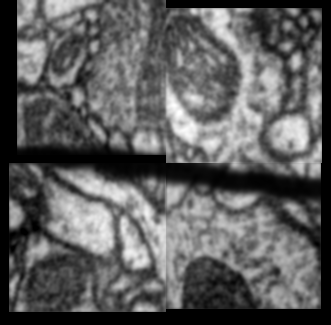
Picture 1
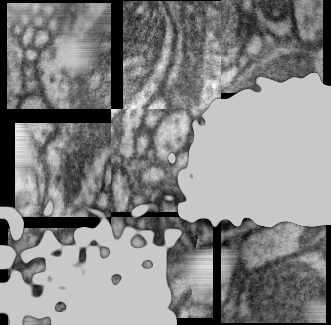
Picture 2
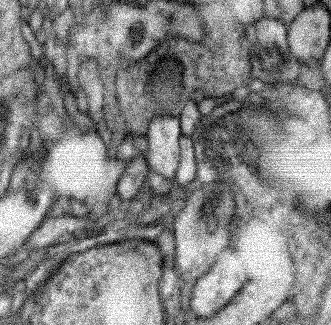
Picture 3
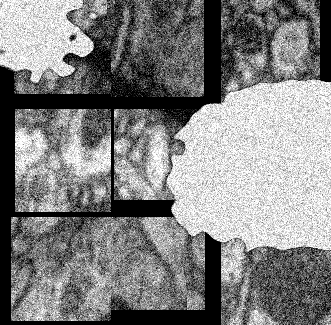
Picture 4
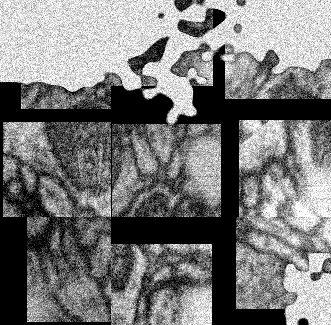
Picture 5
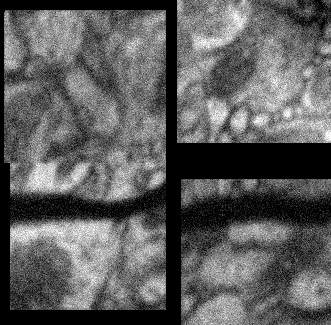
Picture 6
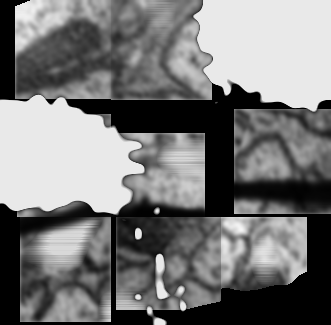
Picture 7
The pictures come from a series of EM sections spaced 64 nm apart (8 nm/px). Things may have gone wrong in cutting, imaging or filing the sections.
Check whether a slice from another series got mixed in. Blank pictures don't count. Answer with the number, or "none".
7

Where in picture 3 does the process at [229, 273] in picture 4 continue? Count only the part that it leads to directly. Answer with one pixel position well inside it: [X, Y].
[215, 288]

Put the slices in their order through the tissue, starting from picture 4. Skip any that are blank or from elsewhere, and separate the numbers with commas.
4, 2, 1, 6, 5, 3

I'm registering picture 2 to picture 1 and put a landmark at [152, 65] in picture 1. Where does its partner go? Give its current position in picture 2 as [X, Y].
[195, 68]

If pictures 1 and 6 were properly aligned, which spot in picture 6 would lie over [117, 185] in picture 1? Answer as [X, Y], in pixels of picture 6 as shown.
[213, 266]

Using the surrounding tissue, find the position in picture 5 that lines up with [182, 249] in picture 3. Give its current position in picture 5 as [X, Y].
[132, 296]

